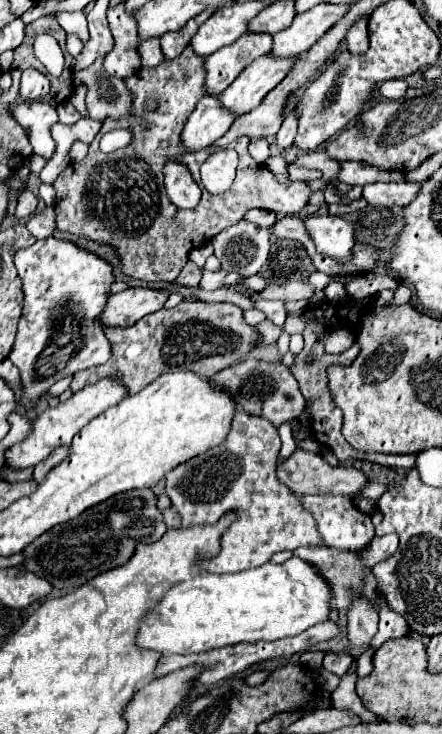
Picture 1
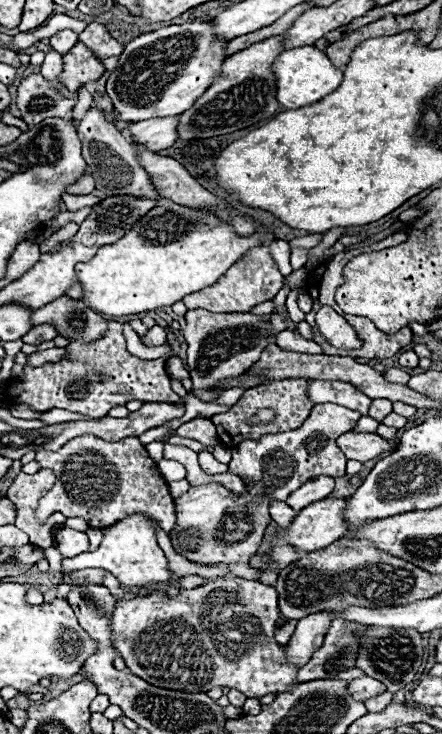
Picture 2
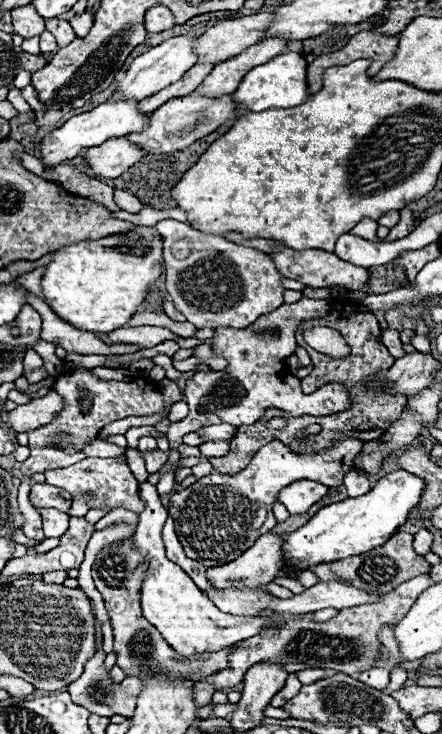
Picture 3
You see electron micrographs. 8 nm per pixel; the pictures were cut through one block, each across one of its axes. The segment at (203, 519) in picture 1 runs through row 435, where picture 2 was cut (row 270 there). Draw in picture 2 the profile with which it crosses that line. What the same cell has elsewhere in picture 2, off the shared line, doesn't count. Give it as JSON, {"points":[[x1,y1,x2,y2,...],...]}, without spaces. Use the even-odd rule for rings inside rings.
{"points":[[256,246,242,258,242,262,236,262,214,286,208,286,206,290,200,290,196,294,188,294,182,302,188,310,206,308,210,312,248,312,250,308,272,300,282,288,282,280,284,276,278,272,278,266,274,264,268,248]]}

